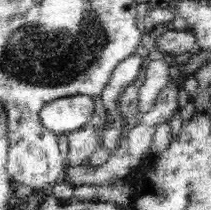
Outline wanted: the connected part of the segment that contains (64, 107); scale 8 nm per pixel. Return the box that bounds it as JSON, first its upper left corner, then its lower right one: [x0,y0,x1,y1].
[39,95,94,135]

